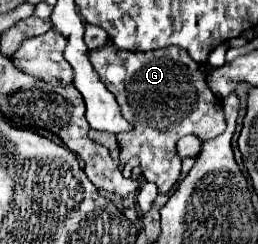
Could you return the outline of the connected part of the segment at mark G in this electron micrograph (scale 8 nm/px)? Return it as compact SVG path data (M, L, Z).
M106 45L102 49L94 49L88 53L100 81L106 85L108 91L114 93L122 115L128 123L132 123L130 131L118 133L116 141L120 147L120 161L130 163L138 161L142 175L146 181L154 183L158 187L158 193L166 195L174 187L174 183L180 177L180 157L176 153L176 143L188 133L194 133L198 139L214 139L224 129L224 113L222 113L222 101L208 89L206 85L206 73L202 67L180 47L164 47L156 51L144 51L144 53L132 53L116 49L114 45Z

